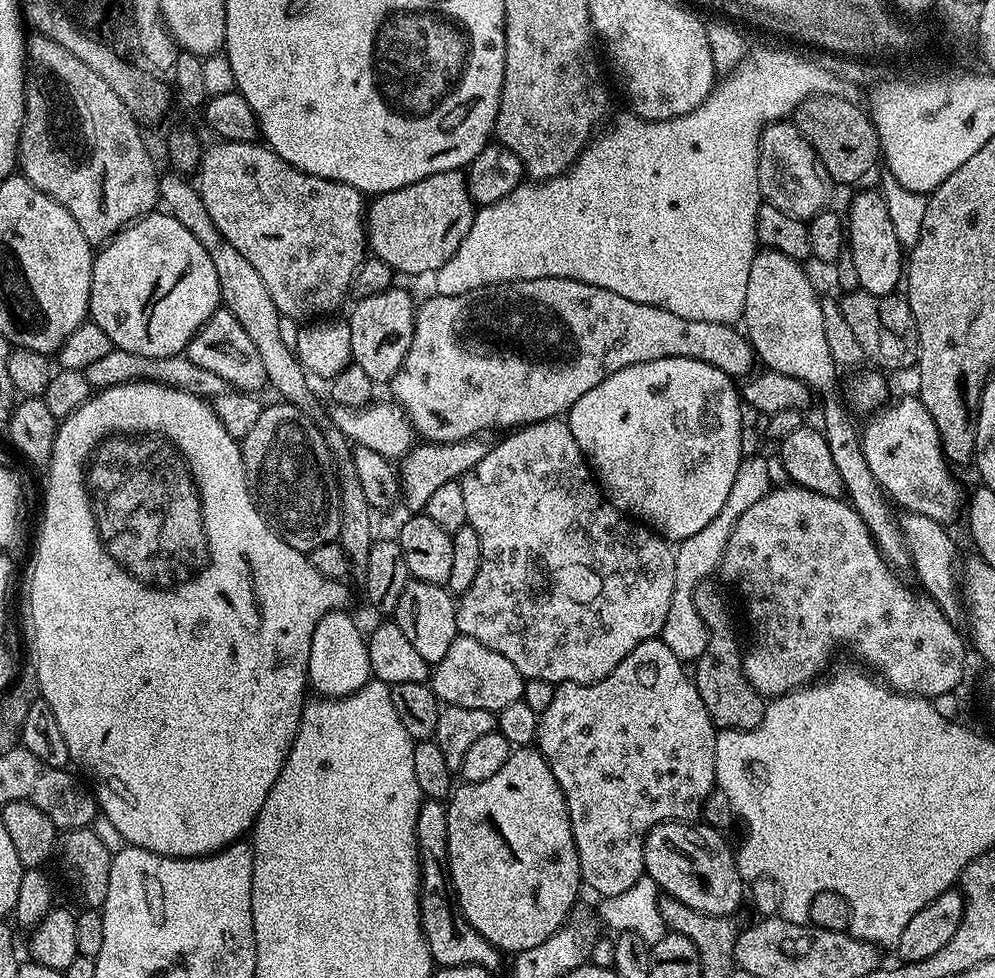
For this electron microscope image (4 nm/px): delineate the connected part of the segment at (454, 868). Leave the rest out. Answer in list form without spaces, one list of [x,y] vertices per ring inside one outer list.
[[[532,746],[516,748],[506,758],[506,766],[486,782],[461,783],[451,793],[446,807],[446,876],[451,891],[456,891],[454,904],[464,921],[504,954],[529,950],[554,935],[581,895],[582,881],[568,807],[544,755]]]

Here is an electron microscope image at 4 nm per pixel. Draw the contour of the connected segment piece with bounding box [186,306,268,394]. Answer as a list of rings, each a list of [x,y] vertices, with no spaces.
[[[223,306],[216,309],[216,313],[207,320],[194,339],[188,343],[186,357],[195,366],[218,374],[233,389],[242,393],[259,393],[259,388],[268,384],[266,369],[262,367],[262,357],[258,354],[254,342],[250,342],[250,334],[246,334],[246,330],[242,330],[242,326],[234,318],[234,314],[230,314]]]

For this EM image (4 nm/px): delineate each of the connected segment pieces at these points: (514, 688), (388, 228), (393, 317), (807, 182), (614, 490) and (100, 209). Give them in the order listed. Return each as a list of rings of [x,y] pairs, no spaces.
[[[459,634],[450,642],[450,650],[446,650],[446,658],[438,662],[430,672],[430,687],[436,699],[445,705],[453,704],[454,706],[474,706],[482,710],[499,712],[502,706],[510,706],[510,702],[521,699],[524,695],[524,677],[510,662],[510,658],[502,658],[498,650],[490,650],[490,646],[482,646],[482,642],[474,642],[474,638],[461,636]]]
[[[463,171],[430,174],[418,182],[393,192],[382,192],[366,208],[366,244],[371,255],[391,266],[393,273],[405,272],[408,276],[420,276],[423,272],[434,274],[462,246],[462,238],[470,234],[478,205],[473,200]]]
[[[393,286],[365,300],[356,300],[354,306],[356,309],[348,320],[351,359],[362,370],[366,370],[366,374],[370,374],[373,382],[391,381],[412,345],[417,305],[412,304],[411,298],[399,286]]]
[[[778,120],[775,124],[767,124],[764,133],[760,135],[758,186],[763,203],[778,206],[778,210],[807,222],[829,207],[828,199],[832,196],[834,181],[828,177],[826,166],[822,166],[818,154],[812,149],[807,138],[800,133],[795,122]]]
[[[658,358],[654,362],[626,366],[614,374],[605,376],[602,382],[598,382],[598,386],[594,386],[594,390],[586,390],[586,394],[582,394],[582,398],[578,398],[578,402],[574,402],[574,406],[568,409],[566,423],[589,465],[599,475],[600,472],[604,475],[603,483],[609,484],[606,495],[614,507],[629,517],[643,522],[669,541],[679,542],[690,538],[690,534],[698,534],[698,530],[702,530],[702,526],[706,526],[706,522],[710,522],[710,518],[714,518],[714,514],[718,514],[718,510],[722,510],[723,504],[726,503],[730,485],[734,483],[734,474],[738,474],[738,466],[742,459],[740,447],[744,444],[743,411],[745,412],[745,409],[742,407],[742,396],[738,391],[737,381],[715,368],[713,364],[694,358]]]
[[[32,34],[27,37],[24,46],[24,121],[20,131],[18,168],[35,188],[42,190],[42,194],[54,198],[54,202],[58,202],[62,206],[66,206],[66,210],[70,210],[74,222],[78,222],[82,234],[86,234],[89,244],[93,246],[103,245],[111,240],[120,229],[127,228],[133,220],[139,220],[140,217],[148,215],[157,207],[160,194],[158,171],[156,172],[156,164],[152,161],[152,156],[148,153],[143,138],[140,137],[139,127],[141,128],[141,125],[130,109],[124,105],[122,98],[118,98],[118,94],[114,94],[114,90],[110,90],[110,86],[106,86],[106,82],[102,82],[102,78],[98,78],[98,74],[94,74],[94,70],[90,70],[90,66],[86,66],[81,59],[74,58],[74,54],[70,54],[70,50],[66,50],[66,46],[58,46],[58,42],[50,42],[50,38],[45,36]]]

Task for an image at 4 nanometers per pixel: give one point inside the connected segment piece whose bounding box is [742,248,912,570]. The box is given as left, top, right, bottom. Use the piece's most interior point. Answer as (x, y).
(782, 318)

